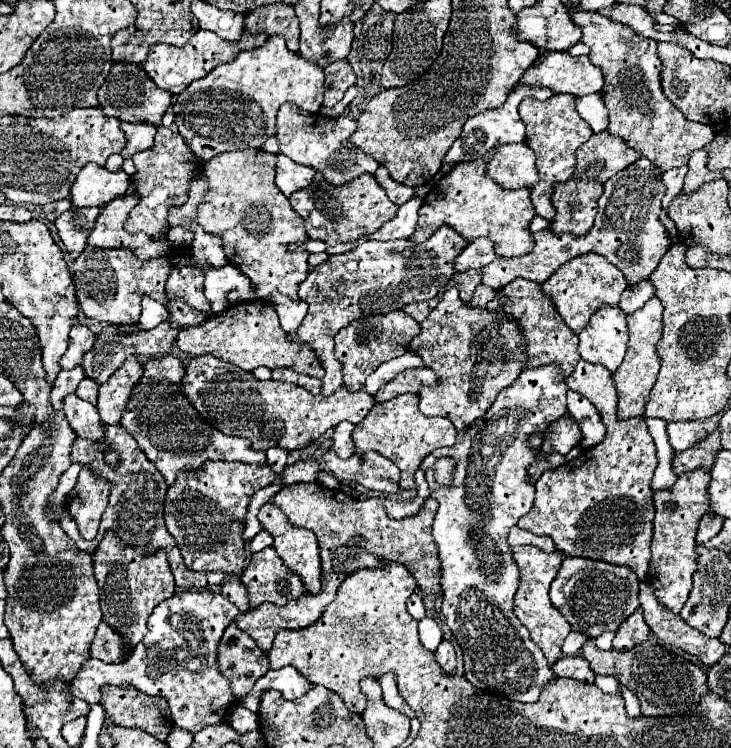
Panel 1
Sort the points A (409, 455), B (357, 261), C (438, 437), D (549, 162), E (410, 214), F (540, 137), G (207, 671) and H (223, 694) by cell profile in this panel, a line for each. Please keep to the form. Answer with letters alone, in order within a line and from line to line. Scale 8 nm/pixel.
A C
B
D F
E
G H

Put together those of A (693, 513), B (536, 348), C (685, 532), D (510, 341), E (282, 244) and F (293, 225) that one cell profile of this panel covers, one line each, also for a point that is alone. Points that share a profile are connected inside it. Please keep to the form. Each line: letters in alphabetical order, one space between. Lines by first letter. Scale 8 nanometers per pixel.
A C
B
D
E F

